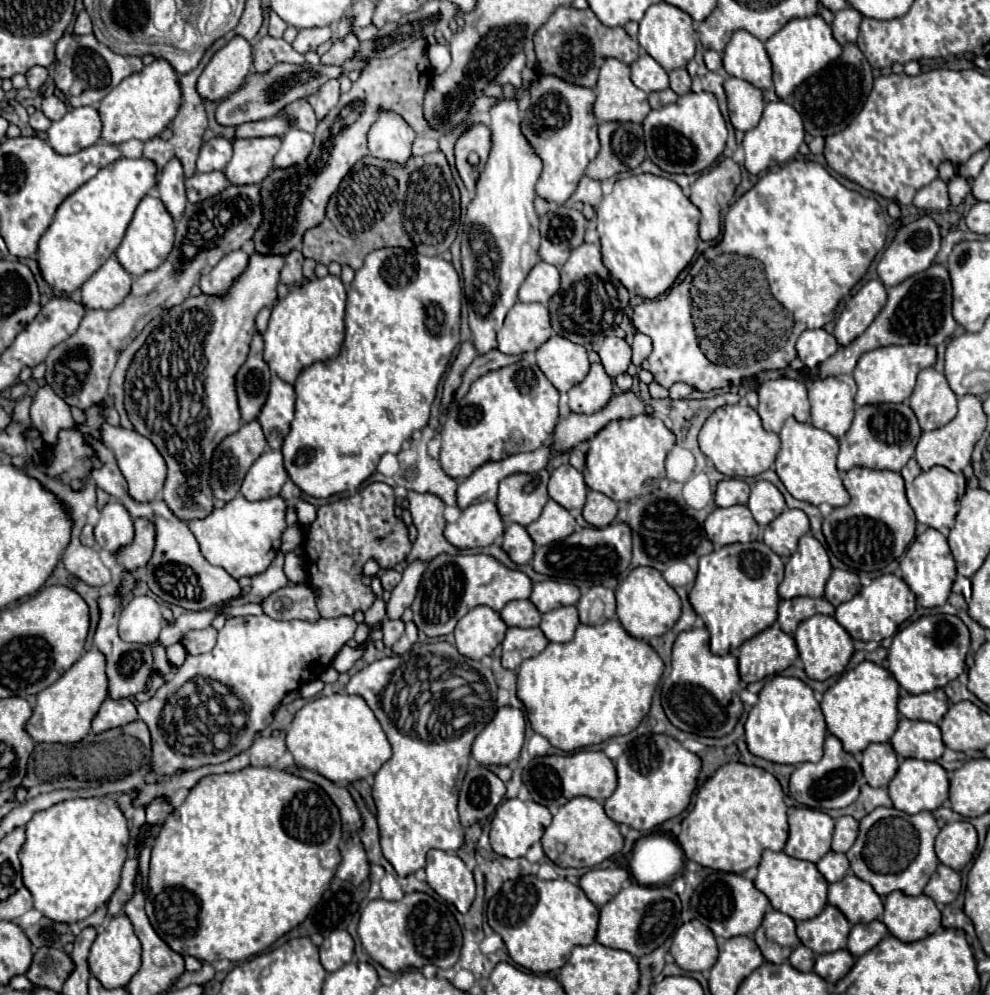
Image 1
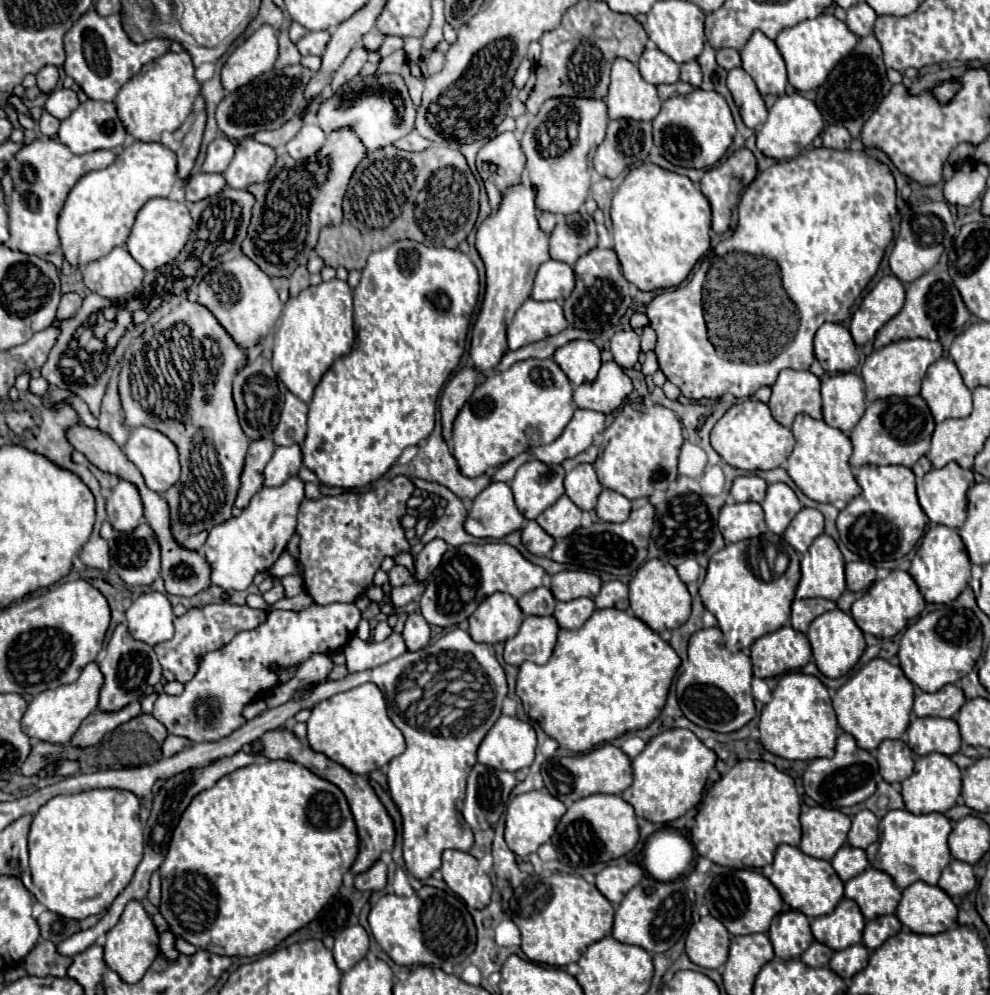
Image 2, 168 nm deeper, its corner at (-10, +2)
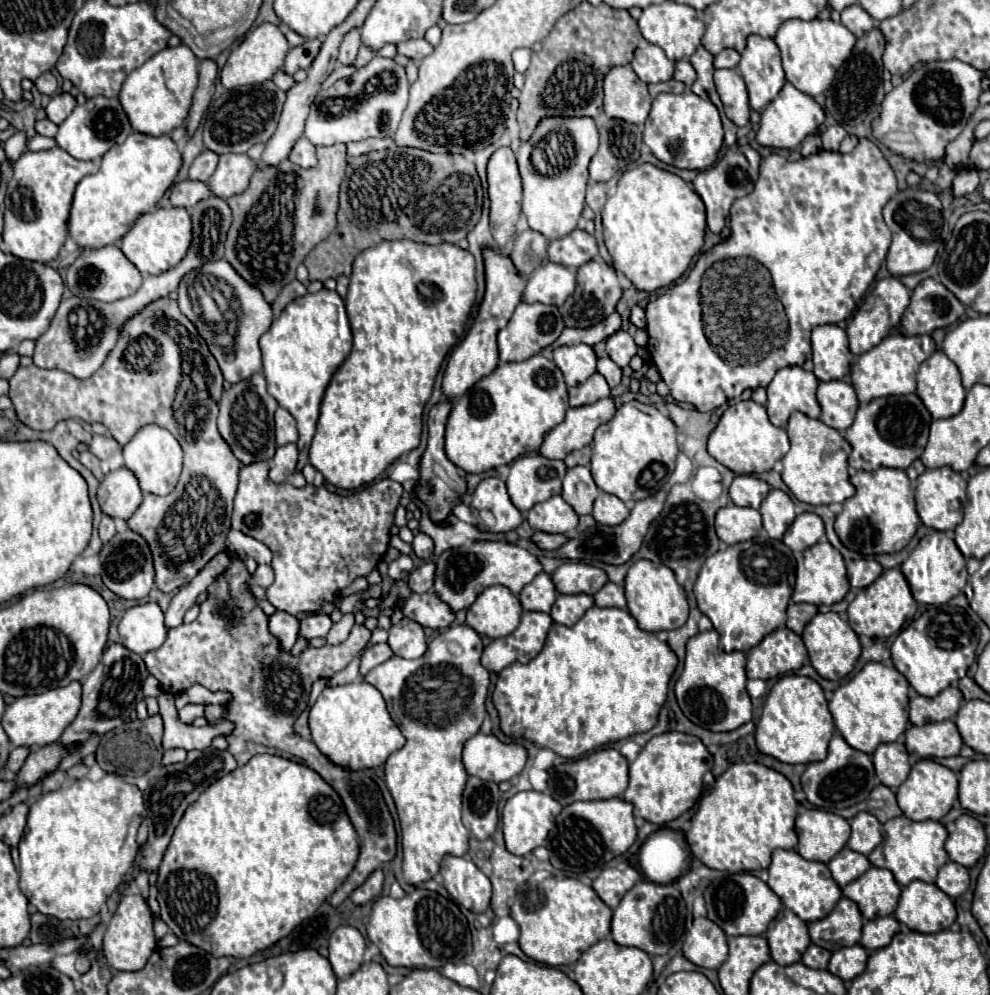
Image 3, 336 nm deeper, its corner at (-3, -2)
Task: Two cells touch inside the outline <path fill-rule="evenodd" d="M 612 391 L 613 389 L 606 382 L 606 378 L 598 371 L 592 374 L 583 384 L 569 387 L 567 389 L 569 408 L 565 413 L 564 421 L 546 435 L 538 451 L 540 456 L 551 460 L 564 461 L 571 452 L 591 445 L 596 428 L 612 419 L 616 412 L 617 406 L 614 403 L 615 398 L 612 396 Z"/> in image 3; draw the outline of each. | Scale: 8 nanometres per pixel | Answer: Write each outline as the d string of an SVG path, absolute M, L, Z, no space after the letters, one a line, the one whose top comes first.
M597 371L586 382L583 382L583 384L567 389L569 395L567 404L571 408L594 404L598 400L611 398L612 391L613 389L606 382L606 378Z
M611 396L587 406L567 408L564 421L550 430L542 441L540 456L564 461L571 452L591 445L596 428L612 419L616 412L614 400Z

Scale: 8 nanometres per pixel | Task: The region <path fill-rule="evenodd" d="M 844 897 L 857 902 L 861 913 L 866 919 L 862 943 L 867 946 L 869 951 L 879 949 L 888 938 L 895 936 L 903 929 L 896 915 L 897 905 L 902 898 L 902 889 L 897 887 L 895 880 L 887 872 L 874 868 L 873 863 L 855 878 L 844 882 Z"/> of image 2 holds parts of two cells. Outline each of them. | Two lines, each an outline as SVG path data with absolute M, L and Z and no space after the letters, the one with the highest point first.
M872 863L864 872L844 882L844 897L857 902L868 921L896 913L902 889L887 872L874 868Z
M896 913L868 920L863 932L862 943L872 952L879 949L888 938L898 934L901 929L903 926Z

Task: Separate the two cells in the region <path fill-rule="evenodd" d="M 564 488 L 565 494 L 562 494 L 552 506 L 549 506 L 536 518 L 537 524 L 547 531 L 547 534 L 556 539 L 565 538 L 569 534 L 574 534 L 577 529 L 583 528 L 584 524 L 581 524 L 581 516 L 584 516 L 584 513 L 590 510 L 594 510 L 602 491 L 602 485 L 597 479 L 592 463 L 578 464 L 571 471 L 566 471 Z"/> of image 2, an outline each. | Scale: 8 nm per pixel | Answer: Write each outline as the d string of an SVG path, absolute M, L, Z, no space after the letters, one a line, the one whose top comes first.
M592 463L578 464L571 471L566 471L564 488L566 496L584 513L594 510L602 491Z
M562 494L552 506L539 514L536 521L543 530L547 531L547 534L559 539L574 534L577 529L583 528L581 516L584 516L584 512L571 501L569 496Z

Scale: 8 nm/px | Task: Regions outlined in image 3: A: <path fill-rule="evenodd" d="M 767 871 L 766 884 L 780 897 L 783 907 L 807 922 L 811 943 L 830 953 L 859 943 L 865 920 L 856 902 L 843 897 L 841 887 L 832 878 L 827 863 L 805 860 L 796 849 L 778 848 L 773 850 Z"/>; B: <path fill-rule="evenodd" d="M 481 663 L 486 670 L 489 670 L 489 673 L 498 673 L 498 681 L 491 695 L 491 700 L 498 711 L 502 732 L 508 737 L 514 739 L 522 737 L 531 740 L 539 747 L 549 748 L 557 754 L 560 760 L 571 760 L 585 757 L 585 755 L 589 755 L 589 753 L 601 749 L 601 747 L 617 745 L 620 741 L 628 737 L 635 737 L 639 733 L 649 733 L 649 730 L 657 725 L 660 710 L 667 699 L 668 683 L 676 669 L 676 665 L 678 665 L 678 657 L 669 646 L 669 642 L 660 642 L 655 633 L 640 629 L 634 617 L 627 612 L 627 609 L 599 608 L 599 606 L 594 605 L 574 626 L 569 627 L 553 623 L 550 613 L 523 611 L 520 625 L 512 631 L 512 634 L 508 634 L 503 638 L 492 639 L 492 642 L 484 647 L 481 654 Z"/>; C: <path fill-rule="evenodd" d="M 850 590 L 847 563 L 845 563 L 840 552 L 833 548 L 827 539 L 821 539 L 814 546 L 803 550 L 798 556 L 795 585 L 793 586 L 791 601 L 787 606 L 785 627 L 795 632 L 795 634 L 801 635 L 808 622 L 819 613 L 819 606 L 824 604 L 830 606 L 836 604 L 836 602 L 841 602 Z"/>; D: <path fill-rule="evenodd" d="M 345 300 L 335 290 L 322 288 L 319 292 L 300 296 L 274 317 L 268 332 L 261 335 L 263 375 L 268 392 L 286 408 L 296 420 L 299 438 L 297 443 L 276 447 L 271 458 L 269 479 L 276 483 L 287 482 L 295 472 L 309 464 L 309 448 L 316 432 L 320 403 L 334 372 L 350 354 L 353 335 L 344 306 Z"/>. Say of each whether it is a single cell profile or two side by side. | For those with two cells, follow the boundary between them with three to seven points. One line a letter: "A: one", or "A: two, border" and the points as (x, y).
A: two, border (842, 896), (826, 915), (807, 923)
B: two, border (553, 623), (549, 627), (543, 647), (532, 659), (525, 663), (514, 661), (498, 673)
C: two, border (791, 601), (809, 602), (817, 607)
D: two, border (297, 443), (297, 457), (295, 471)

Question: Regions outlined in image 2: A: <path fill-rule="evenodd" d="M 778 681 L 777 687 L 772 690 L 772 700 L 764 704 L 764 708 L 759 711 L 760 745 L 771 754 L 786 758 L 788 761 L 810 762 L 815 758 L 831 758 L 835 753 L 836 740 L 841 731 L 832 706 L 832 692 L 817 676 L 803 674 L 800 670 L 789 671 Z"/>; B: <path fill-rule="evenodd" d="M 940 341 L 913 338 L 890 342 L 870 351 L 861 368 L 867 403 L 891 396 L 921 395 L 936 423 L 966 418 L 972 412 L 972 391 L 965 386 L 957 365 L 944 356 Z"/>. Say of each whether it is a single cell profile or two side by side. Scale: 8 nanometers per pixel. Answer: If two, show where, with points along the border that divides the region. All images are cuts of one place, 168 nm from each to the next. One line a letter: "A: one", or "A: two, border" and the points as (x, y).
A: one
B: two, border (943, 356), (935, 360), (926, 369), (921, 381), (920, 394)

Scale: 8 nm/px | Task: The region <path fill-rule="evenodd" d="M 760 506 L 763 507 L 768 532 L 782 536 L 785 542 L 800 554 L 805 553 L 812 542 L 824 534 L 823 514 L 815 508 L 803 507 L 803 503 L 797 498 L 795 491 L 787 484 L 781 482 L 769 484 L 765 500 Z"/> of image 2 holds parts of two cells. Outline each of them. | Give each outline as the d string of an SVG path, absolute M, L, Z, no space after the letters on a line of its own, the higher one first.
M776 482L767 487L763 507L768 532L782 536L796 514L804 507L795 491L787 484Z
M804 507L791 520L782 537L792 548L803 554L821 534L824 534L823 514L815 508Z

